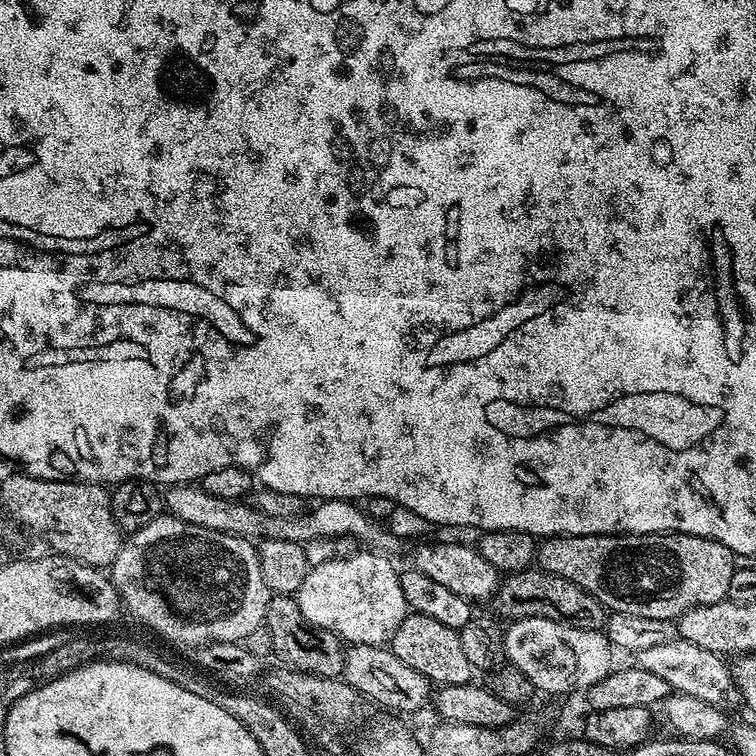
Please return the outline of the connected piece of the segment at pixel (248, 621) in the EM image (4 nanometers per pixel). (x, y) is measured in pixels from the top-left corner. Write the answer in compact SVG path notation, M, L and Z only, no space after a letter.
M171 514L160 515L157 520L142 526L142 530L131 533L123 541L120 553L111 564L110 579L112 585L116 587L117 594L120 596L120 602L125 613L129 612L138 623L145 624L150 631L157 632L160 636L165 636L170 643L185 644L186 647L194 648L194 650L205 645L227 646L244 641L254 629L263 625L266 606L270 599L268 587L262 578L262 566L258 562L256 544L253 541L244 540L234 534L222 534L218 530L206 530L202 526L187 524Z

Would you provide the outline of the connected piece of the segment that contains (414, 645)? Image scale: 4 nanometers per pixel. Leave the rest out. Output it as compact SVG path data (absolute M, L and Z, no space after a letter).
M409 612L402 618L398 630L394 630L390 641L390 651L398 658L398 662L406 662L406 666L411 666L413 670L418 670L426 679L431 680L436 686L458 686L459 684L471 684L474 680L474 669L470 666L470 661L466 659L466 654L462 651L462 638L457 629L450 626L442 626L435 618L426 618L426 614Z

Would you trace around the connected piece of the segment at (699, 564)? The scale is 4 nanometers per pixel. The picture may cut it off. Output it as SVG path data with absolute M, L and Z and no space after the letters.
M685 532L648 536L550 536L539 541L535 563L541 572L558 574L582 586L609 613L675 621L694 606L728 599L736 558L722 542Z

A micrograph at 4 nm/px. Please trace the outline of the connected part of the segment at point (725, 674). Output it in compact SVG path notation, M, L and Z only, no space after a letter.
M677 638L663 646L642 650L638 653L638 667L650 670L655 676L661 677L672 687L673 693L694 694L694 698L702 698L702 702L710 702L725 710L731 710L735 704L741 703L740 691L732 677L729 661L719 652L702 650L702 646L694 646L694 642Z

